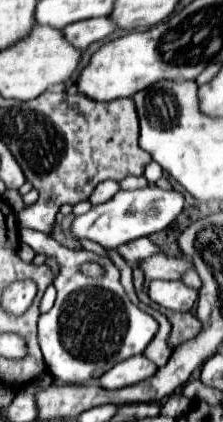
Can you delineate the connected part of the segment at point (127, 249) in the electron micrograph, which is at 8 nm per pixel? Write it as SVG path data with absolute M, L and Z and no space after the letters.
M138 238L138 240L132 242L132 244L124 244L124 246L118 248L118 252L120 252L122 258L128 260L128 262L140 262L142 258L150 258L150 256L154 256L154 254L162 254L160 246L152 244L148 238Z

